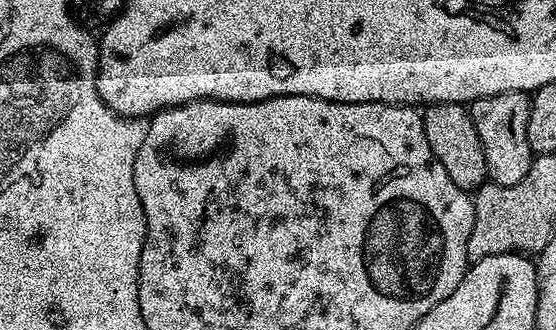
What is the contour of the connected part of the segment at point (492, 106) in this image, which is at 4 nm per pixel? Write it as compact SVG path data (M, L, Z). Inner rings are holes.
M502 92L470 101L469 111L473 126L477 126L477 138L485 150L487 180L497 186L513 186L529 174L533 153L529 146L529 106L531 98L525 92Z

